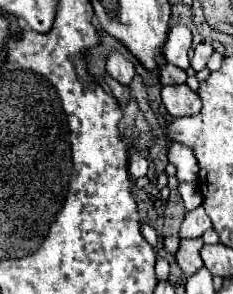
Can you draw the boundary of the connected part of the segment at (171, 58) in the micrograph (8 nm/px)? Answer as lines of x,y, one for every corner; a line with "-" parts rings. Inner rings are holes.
173,26
169,30
167,42
163,46
163,56
169,64
175,64
179,68
189,68
189,46
191,46
191,30
187,26

